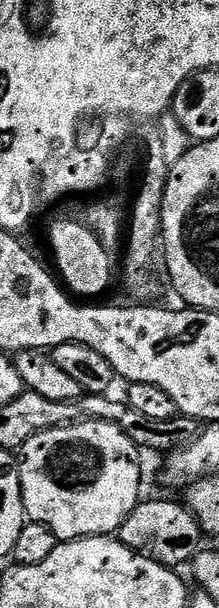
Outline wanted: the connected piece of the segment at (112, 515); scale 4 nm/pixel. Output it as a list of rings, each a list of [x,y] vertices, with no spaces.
[[[89,419],[36,433],[16,455],[27,520],[44,525],[60,541],[88,539],[92,535],[113,536],[140,502],[142,463],[138,455],[139,447],[115,423],[108,421]]]

